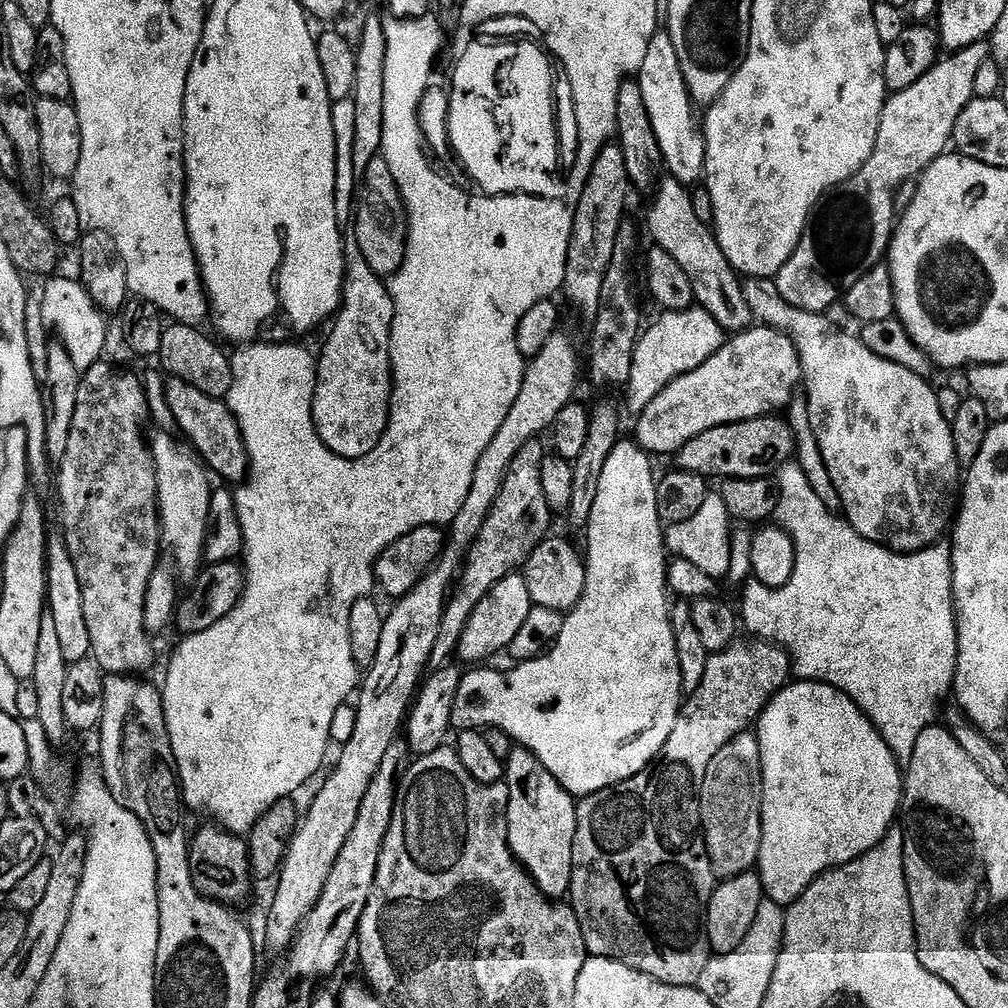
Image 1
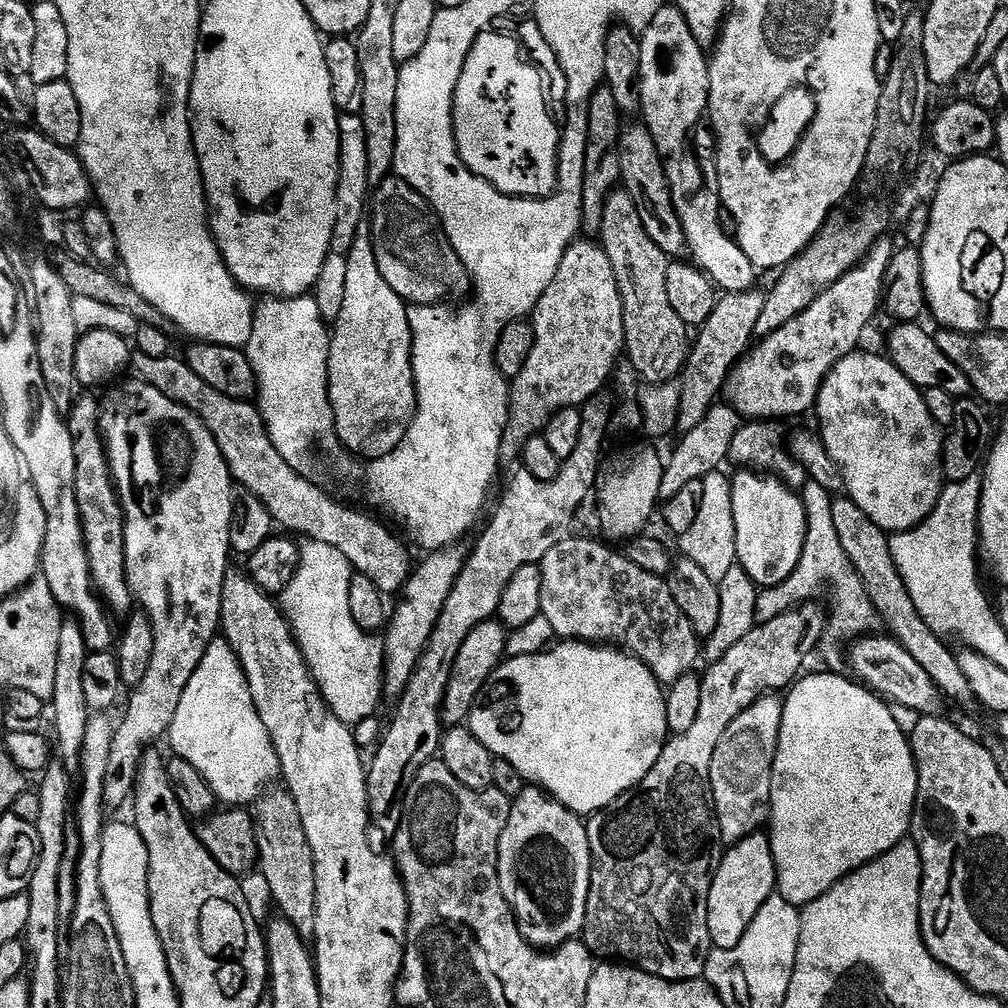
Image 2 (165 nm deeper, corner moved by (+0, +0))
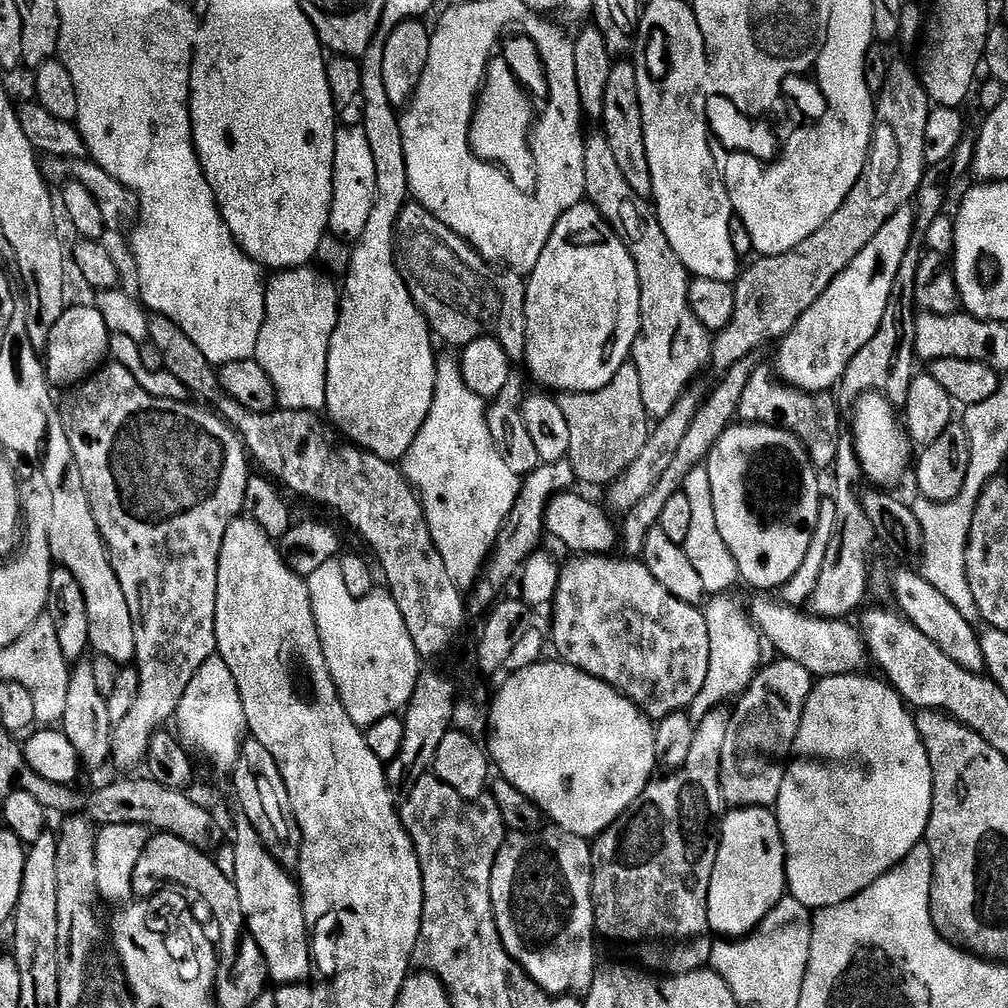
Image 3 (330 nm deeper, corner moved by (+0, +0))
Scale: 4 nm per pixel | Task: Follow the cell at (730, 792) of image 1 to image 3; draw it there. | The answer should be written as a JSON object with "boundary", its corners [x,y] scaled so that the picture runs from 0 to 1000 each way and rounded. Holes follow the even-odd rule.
{"boundary":[[[770,653],[767,659],[761,659],[751,666],[745,681],[729,695],[720,724],[720,737],[716,739],[714,783],[719,799],[726,802],[766,802],[769,799],[780,772],[780,764],[788,750],[790,729],[798,701],[806,688],[808,672],[800,665],[800,661],[792,661],[792,657],[777,653]]]}

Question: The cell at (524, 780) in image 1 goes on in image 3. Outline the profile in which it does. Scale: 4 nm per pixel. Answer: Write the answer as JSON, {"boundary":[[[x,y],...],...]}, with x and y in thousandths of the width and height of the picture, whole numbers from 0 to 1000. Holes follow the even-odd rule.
{"boundary":[[[544,819],[531,827],[504,825],[488,864],[488,898],[500,941],[545,988],[582,985],[593,963],[591,904],[587,898],[587,837],[580,830]]]}

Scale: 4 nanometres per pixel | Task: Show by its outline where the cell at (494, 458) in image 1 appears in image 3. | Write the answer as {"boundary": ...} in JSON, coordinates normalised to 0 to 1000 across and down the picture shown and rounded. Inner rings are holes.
{"boundary":[[[576,200],[568,203],[554,216],[550,228],[546,232],[546,240],[542,240],[542,248],[538,248],[538,256],[530,264],[530,268],[523,275],[522,285],[522,343],[520,344],[519,360],[524,361],[528,373],[536,381],[541,381],[549,390],[558,389],[591,389],[600,385],[613,371],[617,362],[624,360],[627,344],[635,331],[635,285],[633,284],[633,268],[629,264],[629,256],[625,256],[625,248],[613,236],[613,232],[597,216],[597,212],[586,202]]]}

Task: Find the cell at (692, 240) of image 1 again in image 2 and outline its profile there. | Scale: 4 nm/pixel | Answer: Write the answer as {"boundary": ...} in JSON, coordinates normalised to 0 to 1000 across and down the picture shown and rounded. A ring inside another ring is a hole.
{"boundary":[[[639,121],[627,123],[615,132],[615,177],[618,189],[629,196],[629,204],[633,204],[633,216],[637,216],[637,224],[641,224],[641,232],[665,256],[675,256],[680,253],[683,245],[679,235],[677,220],[671,211],[667,195],[667,186],[659,167],[659,159],[654,153],[653,145],[646,135],[646,129]]]}

